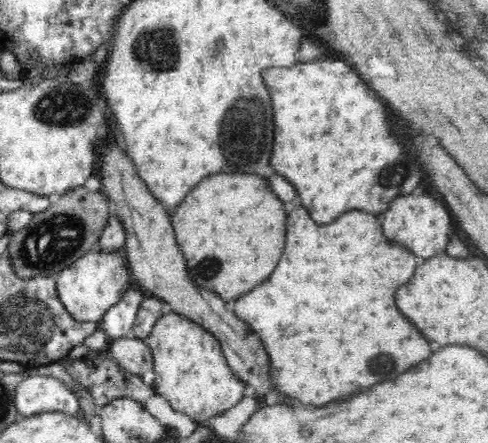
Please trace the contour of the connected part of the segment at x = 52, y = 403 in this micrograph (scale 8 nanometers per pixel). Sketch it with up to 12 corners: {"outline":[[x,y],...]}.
{"outline":[[29,375],[16,388],[23,417],[80,413],[74,389],[52,375]]}

